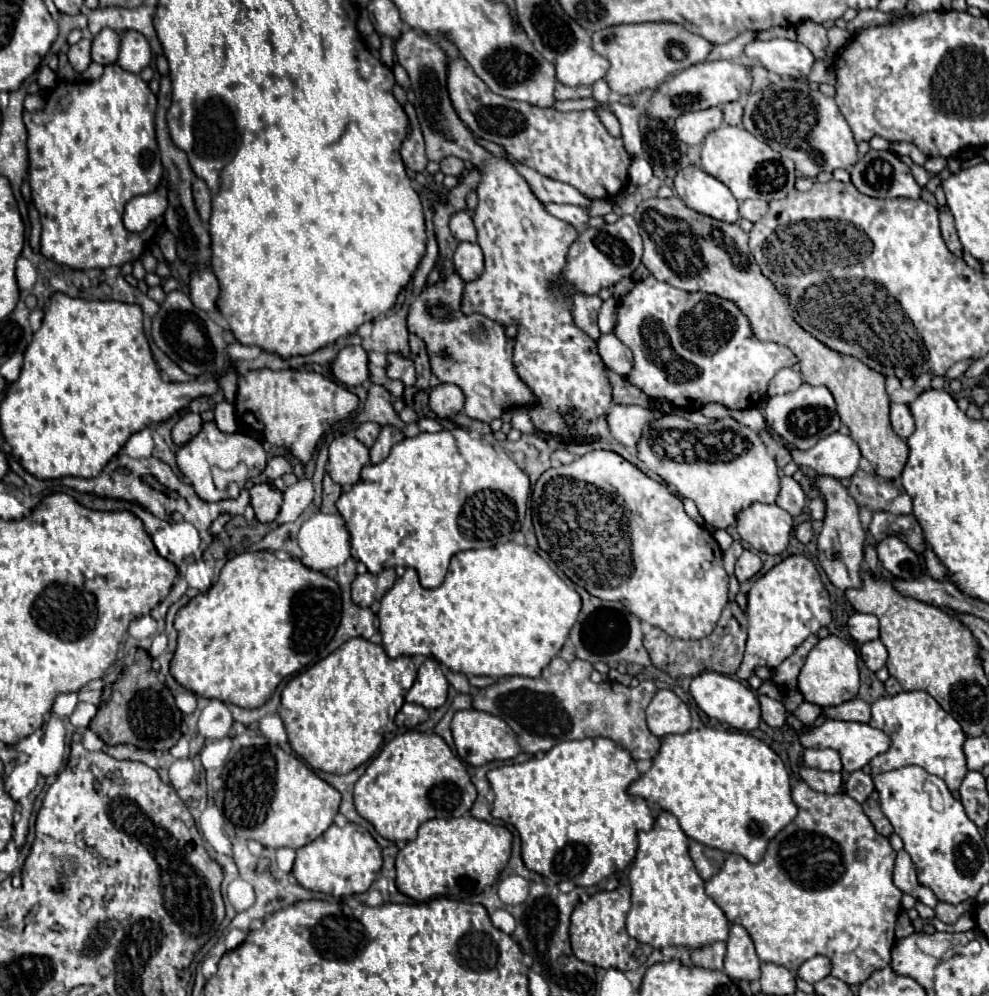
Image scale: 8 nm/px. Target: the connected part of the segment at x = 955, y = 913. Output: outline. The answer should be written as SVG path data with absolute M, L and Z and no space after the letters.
M938 902L934 912L936 912L936 918L942 920L944 924L954 924L966 912L966 906L964 904L952 906L952 904L946 904L946 902Z

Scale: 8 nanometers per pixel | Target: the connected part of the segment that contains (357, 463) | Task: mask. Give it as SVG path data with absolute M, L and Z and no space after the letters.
M338 436L330 444L330 460L326 464L328 474L340 486L352 486L360 480L360 470L370 464L368 448L354 436Z

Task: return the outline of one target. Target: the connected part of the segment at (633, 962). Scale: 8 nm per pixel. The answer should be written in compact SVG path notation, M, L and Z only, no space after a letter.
M618 886L612 892L596 892L594 896L588 898L588 902L580 902L572 912L572 924L570 924L570 942L572 942L574 956L582 962L600 968L616 968L622 972L640 968L654 948L634 940L626 932L624 922L628 912L630 912L628 886Z

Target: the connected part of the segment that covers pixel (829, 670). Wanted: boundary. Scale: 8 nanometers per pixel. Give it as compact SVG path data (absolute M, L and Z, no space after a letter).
M826 636L818 640L818 644L806 656L806 662L798 674L798 690L802 692L804 700L818 704L820 708L828 708L856 698L860 684L856 660L858 660L856 650L838 636Z

